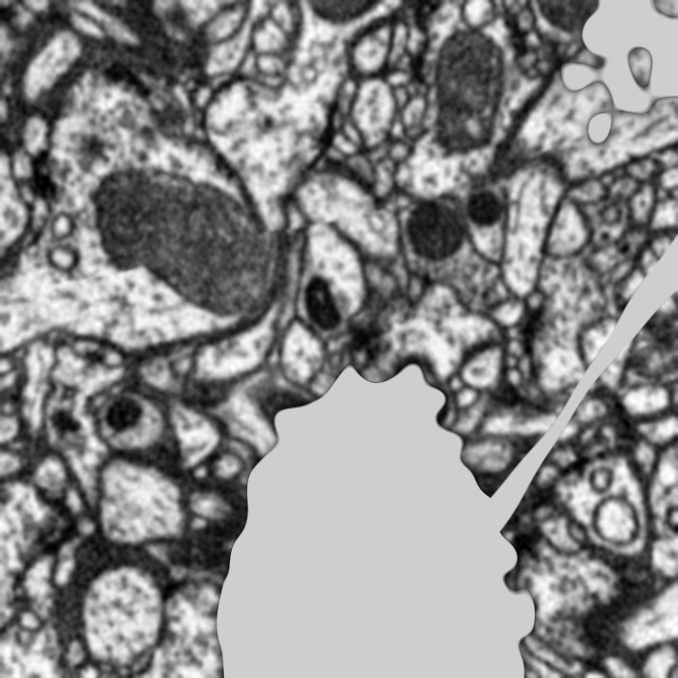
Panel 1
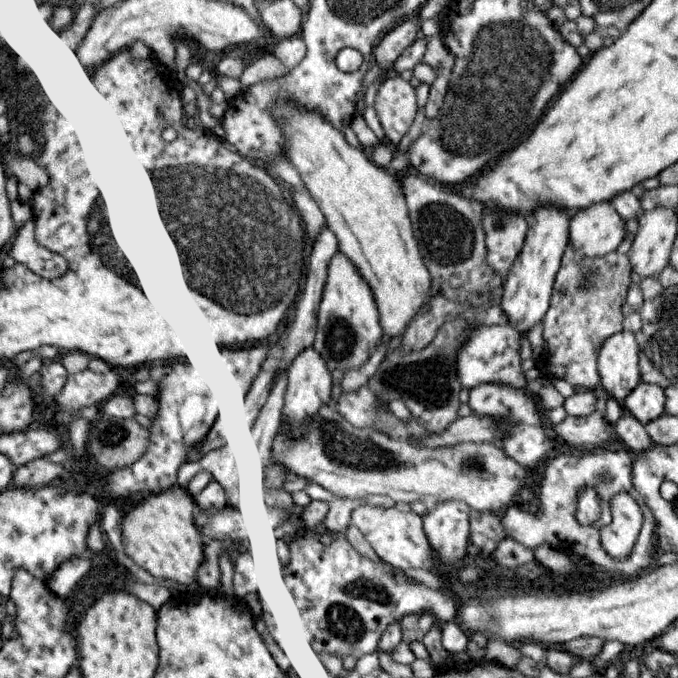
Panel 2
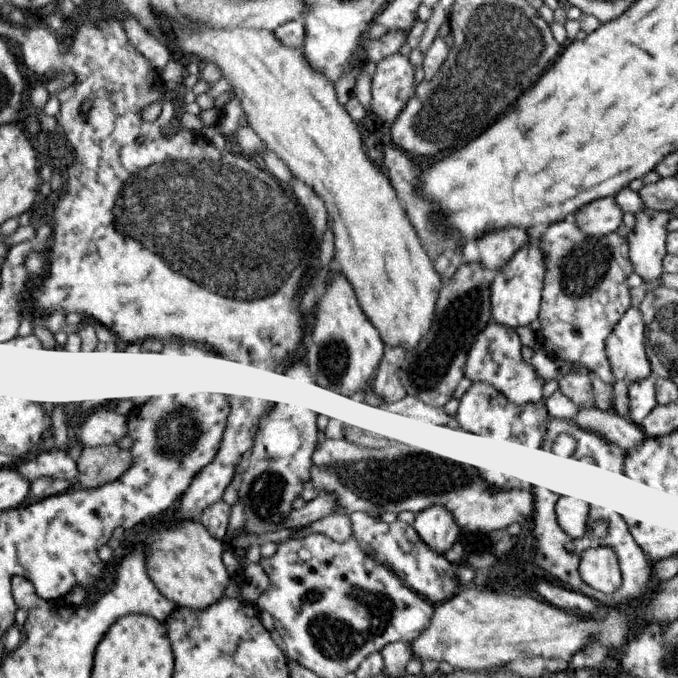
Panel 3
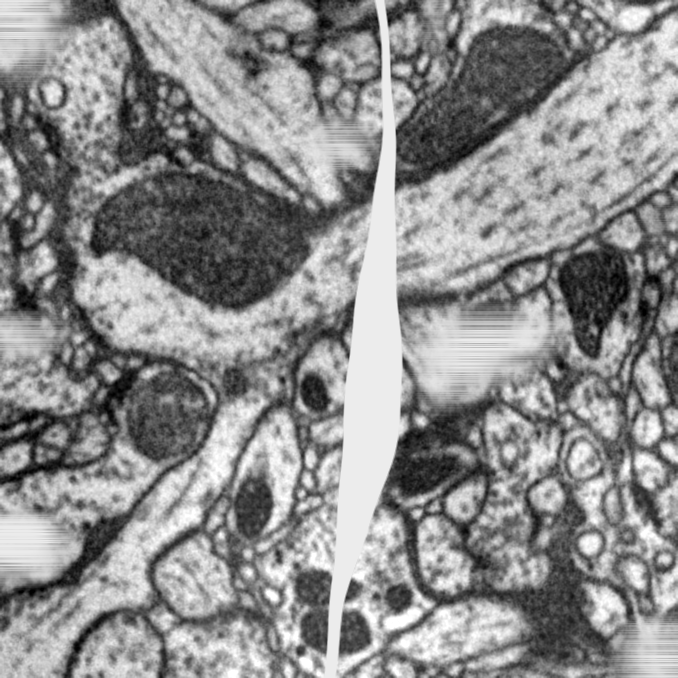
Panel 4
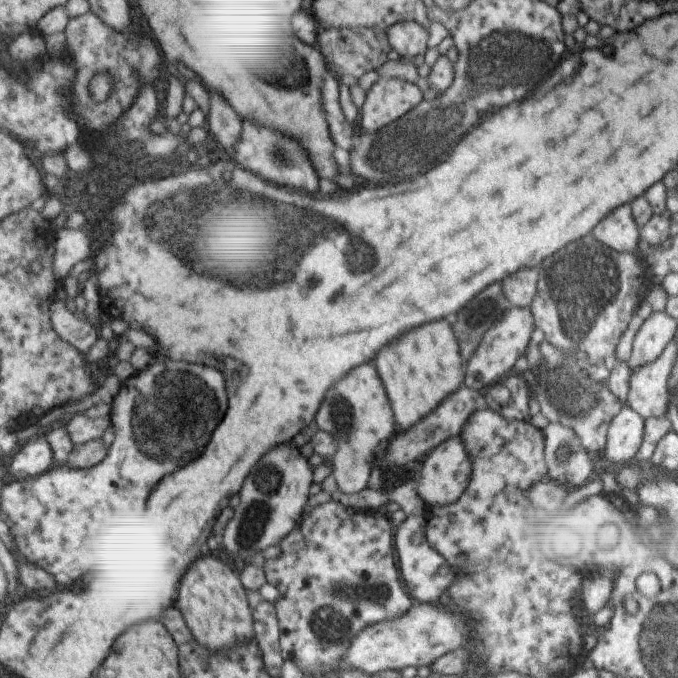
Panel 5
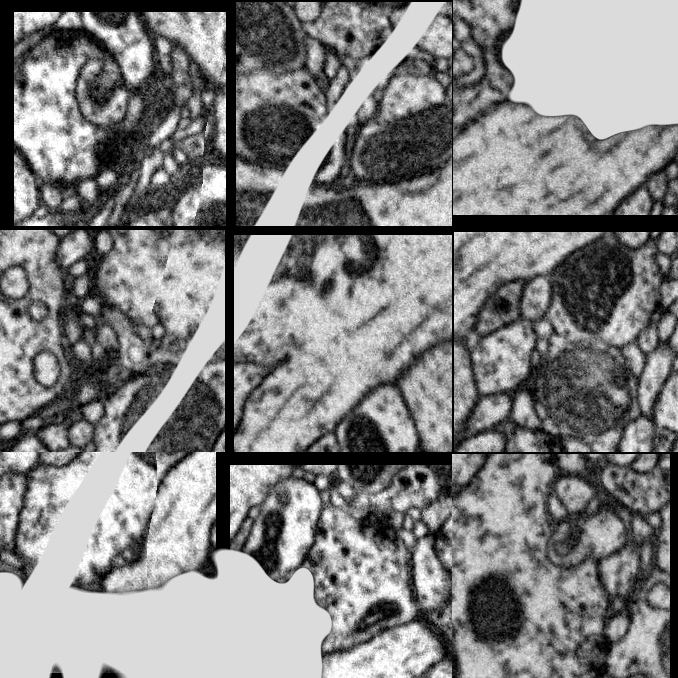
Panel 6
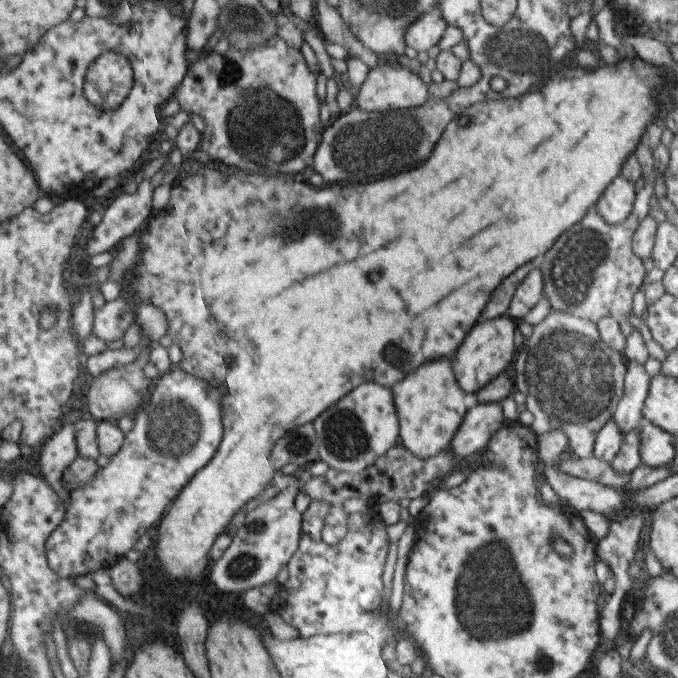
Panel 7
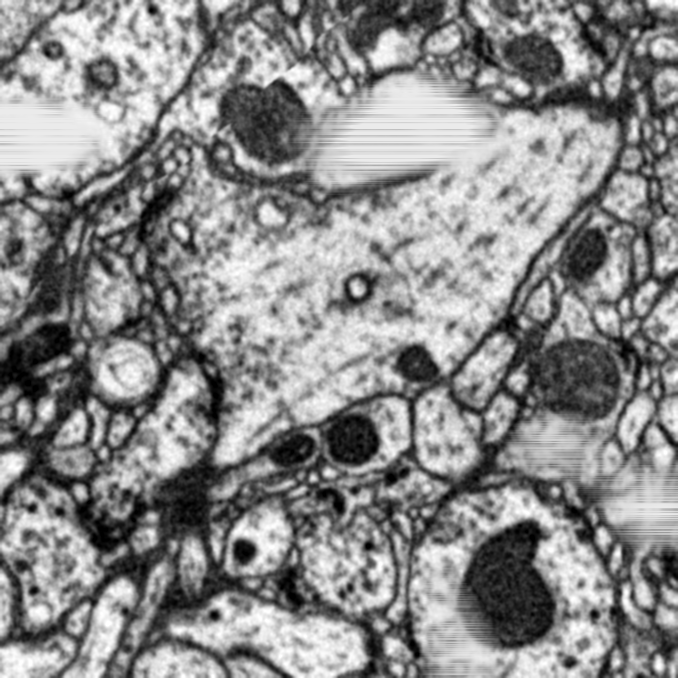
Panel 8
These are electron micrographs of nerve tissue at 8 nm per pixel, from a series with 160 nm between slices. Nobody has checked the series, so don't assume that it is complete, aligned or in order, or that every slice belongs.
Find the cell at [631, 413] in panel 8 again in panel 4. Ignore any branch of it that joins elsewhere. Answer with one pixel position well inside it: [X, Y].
[671, 313]

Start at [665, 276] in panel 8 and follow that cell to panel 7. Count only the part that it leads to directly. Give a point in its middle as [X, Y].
[667, 246]

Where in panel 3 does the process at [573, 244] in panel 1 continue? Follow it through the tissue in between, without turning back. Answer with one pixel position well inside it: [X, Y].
[602, 217]

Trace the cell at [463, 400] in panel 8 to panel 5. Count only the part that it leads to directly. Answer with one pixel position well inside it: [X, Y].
[502, 345]

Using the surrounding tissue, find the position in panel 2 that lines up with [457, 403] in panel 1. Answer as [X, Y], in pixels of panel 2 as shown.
[464, 410]

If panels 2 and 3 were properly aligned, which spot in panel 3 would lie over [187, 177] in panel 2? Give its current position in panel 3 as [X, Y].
[172, 171]

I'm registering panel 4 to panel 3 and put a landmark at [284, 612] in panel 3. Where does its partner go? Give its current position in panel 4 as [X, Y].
[281, 607]

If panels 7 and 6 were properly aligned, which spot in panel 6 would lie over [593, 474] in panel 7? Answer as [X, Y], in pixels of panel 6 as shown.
[603, 485]

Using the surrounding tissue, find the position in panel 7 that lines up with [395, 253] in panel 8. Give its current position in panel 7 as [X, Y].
[385, 250]

